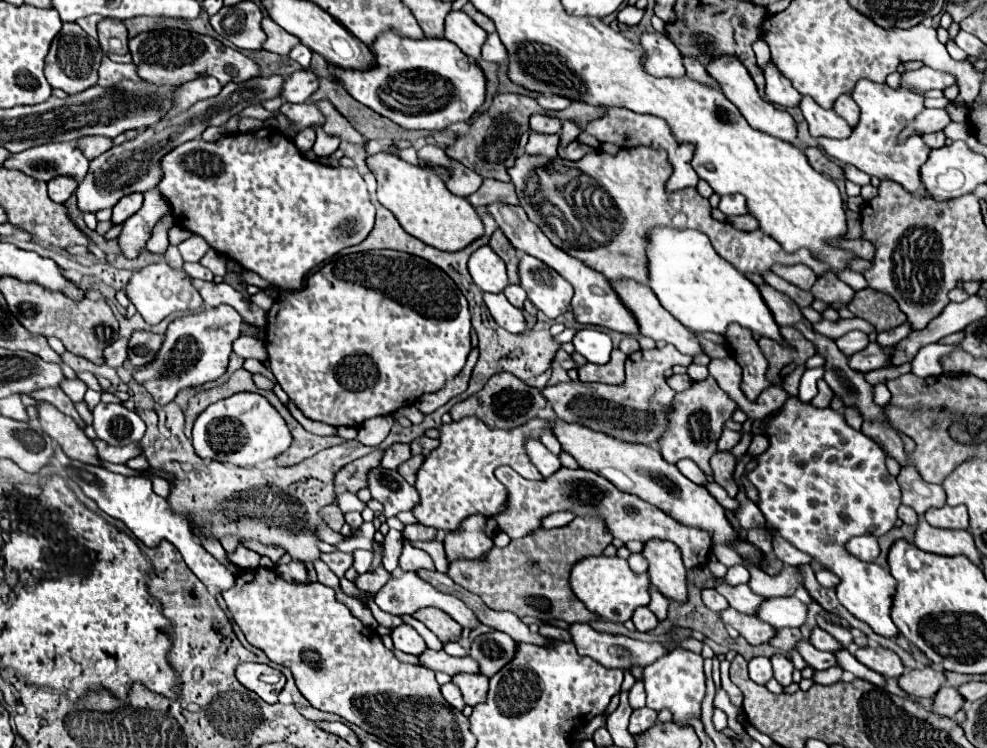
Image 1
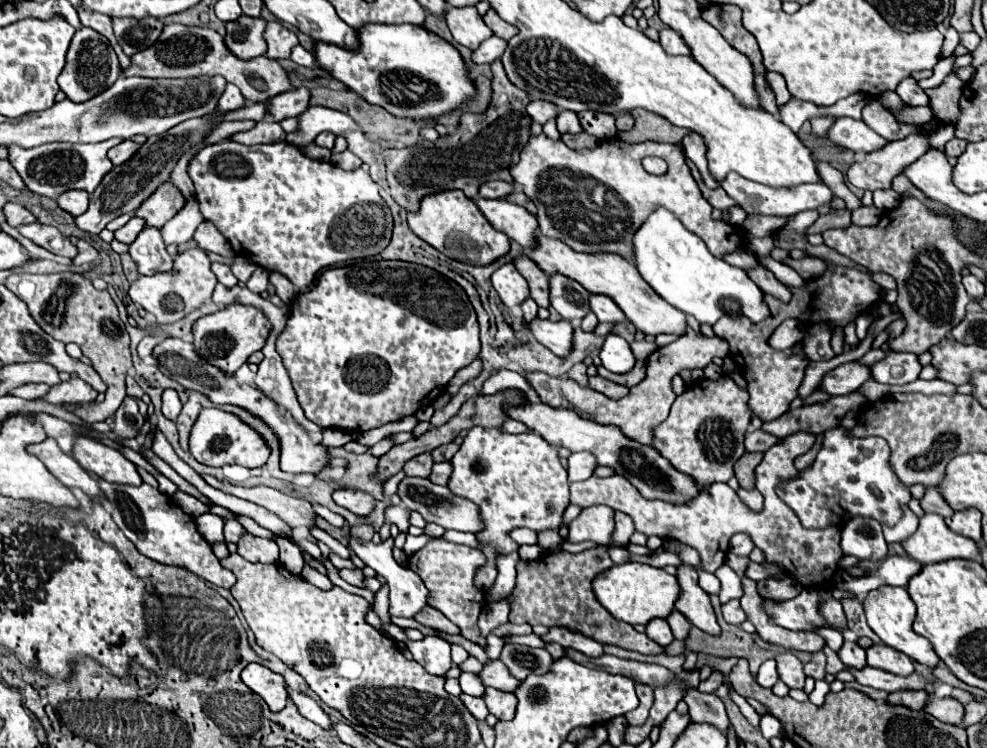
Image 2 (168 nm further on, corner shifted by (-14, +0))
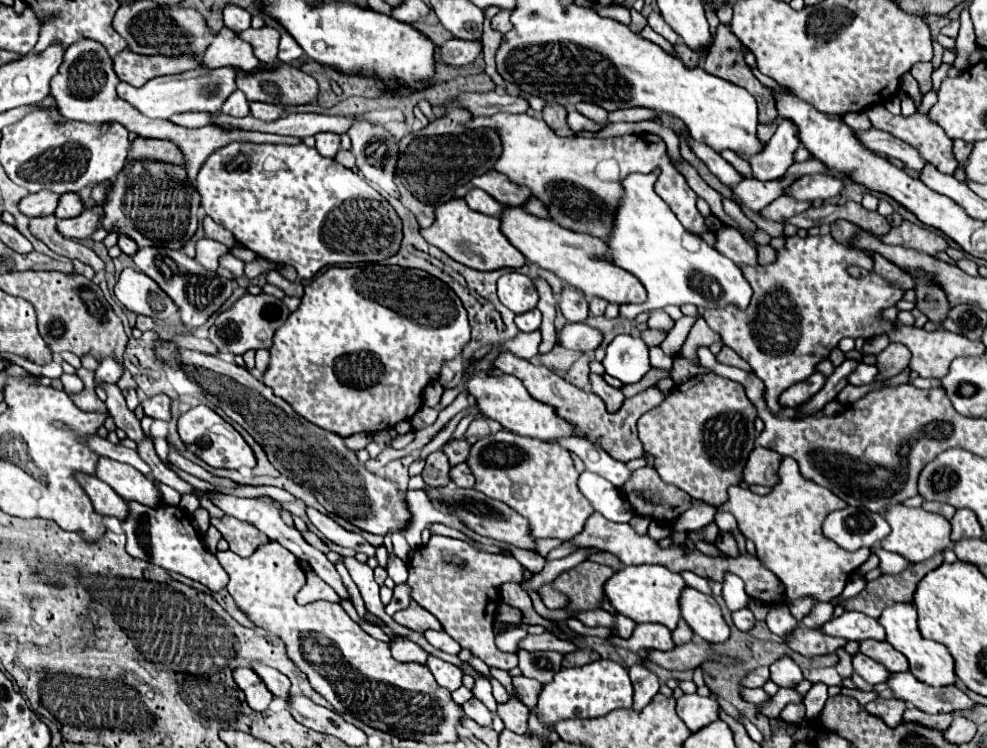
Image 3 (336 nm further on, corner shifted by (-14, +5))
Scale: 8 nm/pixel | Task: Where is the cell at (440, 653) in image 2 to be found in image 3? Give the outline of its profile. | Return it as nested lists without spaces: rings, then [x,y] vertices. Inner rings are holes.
[[[429,655],[427,665],[429,665],[429,671],[433,673],[435,681],[441,687],[445,687],[449,691],[455,691],[455,689],[459,689],[463,685],[463,671],[459,667],[451,665],[451,663],[445,663],[445,661],[441,661],[441,659],[433,657],[433,655]]]

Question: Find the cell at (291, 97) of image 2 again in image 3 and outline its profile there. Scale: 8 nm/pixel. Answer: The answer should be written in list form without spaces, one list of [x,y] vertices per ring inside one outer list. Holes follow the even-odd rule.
[[[249,103],[249,109],[251,109],[251,115],[261,121],[275,121],[281,117],[281,109],[269,103]]]

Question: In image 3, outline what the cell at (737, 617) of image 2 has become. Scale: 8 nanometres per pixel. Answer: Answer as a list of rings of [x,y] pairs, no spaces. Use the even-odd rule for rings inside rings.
[[[741,609],[741,611],[733,613],[733,623],[735,623],[735,627],[739,631],[751,631],[757,621],[755,621],[755,617],[753,617],[753,613],[749,609]]]

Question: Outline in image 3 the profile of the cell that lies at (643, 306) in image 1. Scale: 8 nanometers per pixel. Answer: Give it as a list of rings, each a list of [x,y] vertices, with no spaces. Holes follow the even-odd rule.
[[[507,207],[501,213],[501,231],[503,235],[515,245],[531,263],[553,271],[559,279],[563,279],[567,285],[583,291],[585,295],[601,297],[609,303],[643,303],[647,299],[645,287],[627,271],[619,271],[617,267],[611,267],[609,263],[593,259],[595,255],[601,255],[607,251],[607,245],[603,239],[569,231],[561,225],[557,225],[551,219],[541,219],[535,215],[529,215],[521,207]]]

